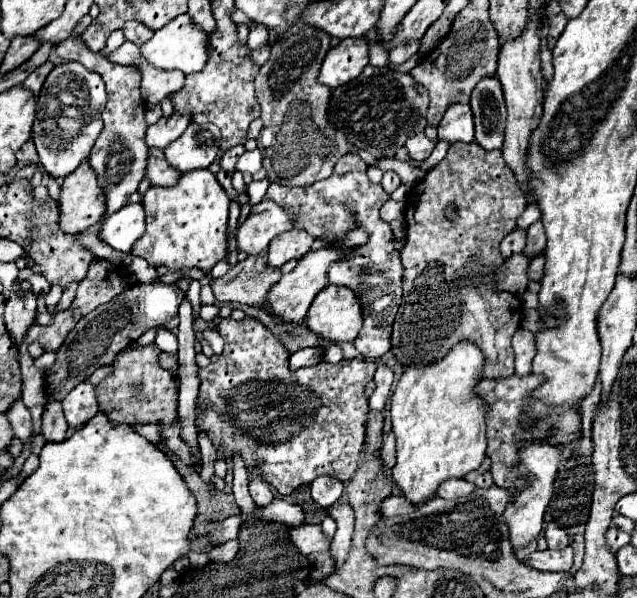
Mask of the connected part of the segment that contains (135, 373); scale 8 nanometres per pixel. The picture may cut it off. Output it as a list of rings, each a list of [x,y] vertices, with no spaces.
[[[155,343],[141,349],[125,349],[115,357],[115,371],[107,375],[95,389],[99,411],[107,413],[111,423],[171,423],[177,419],[177,391],[171,373],[159,367],[157,355],[161,351]]]

